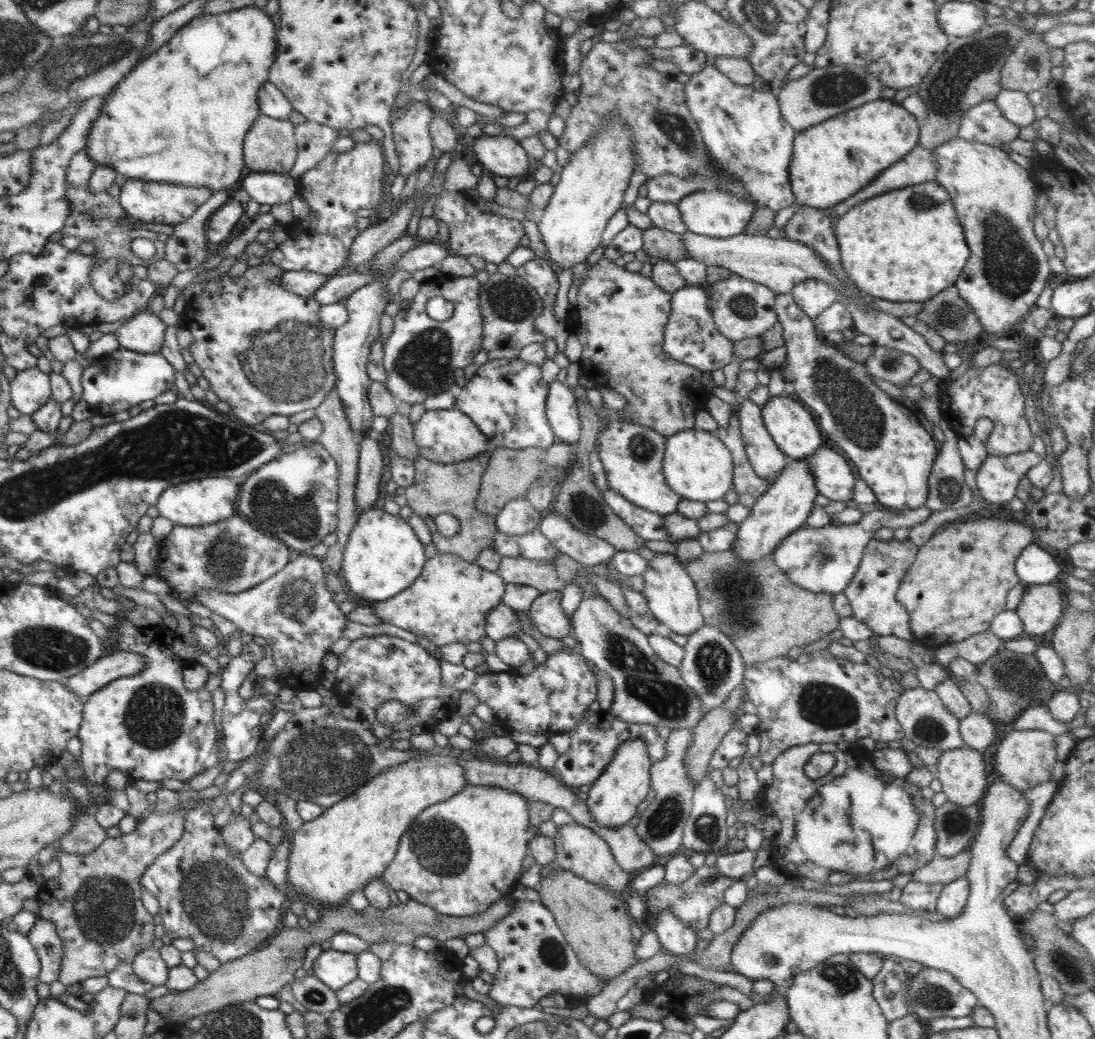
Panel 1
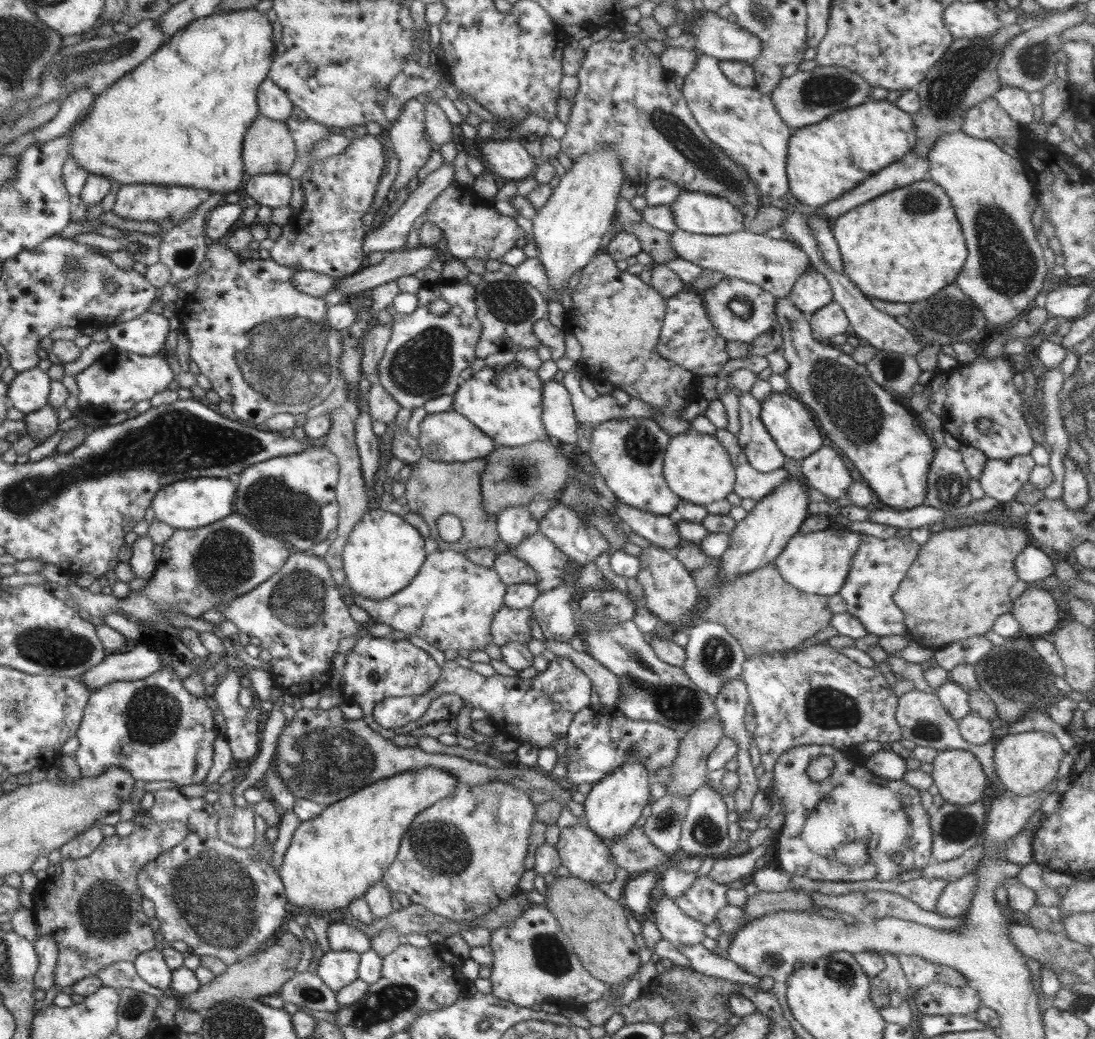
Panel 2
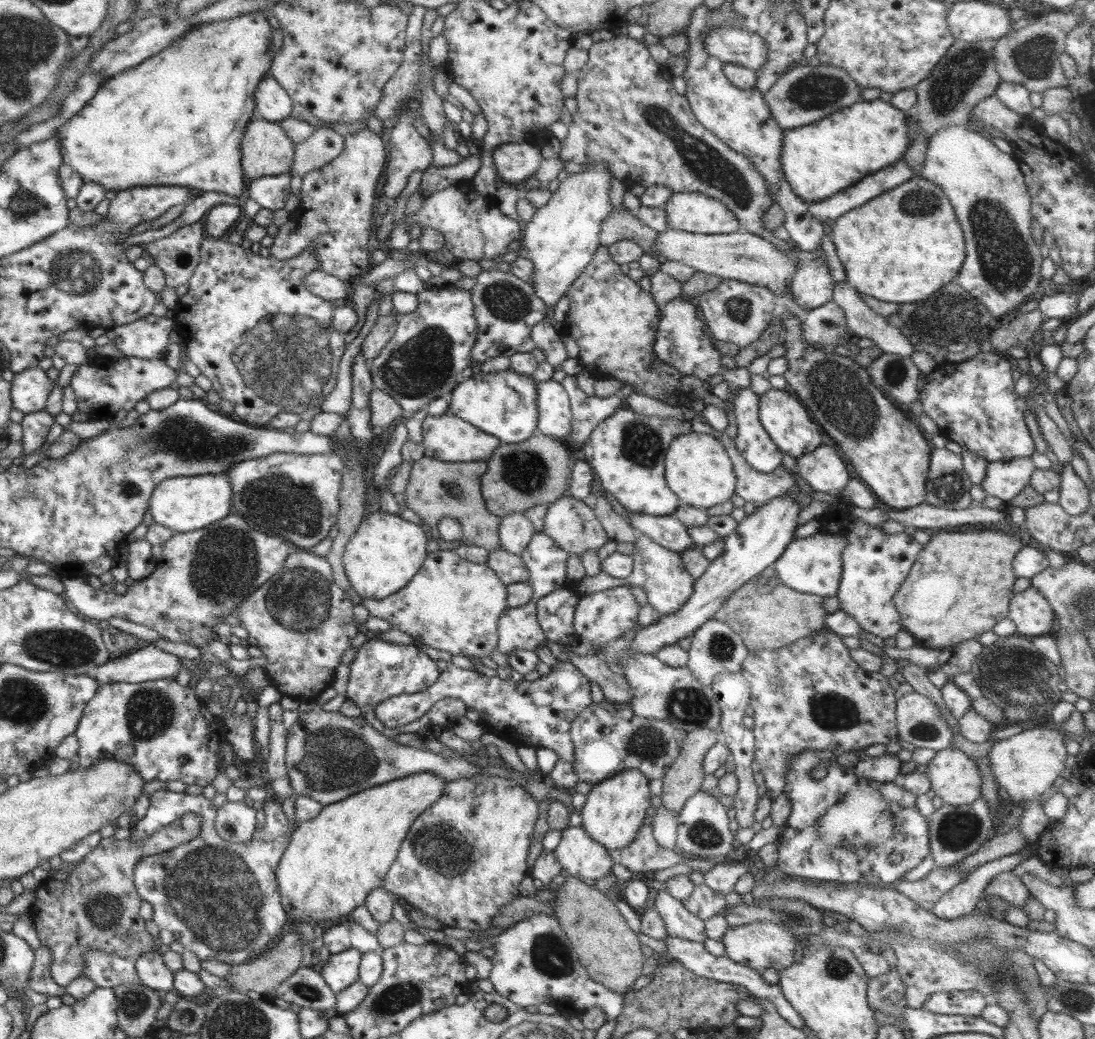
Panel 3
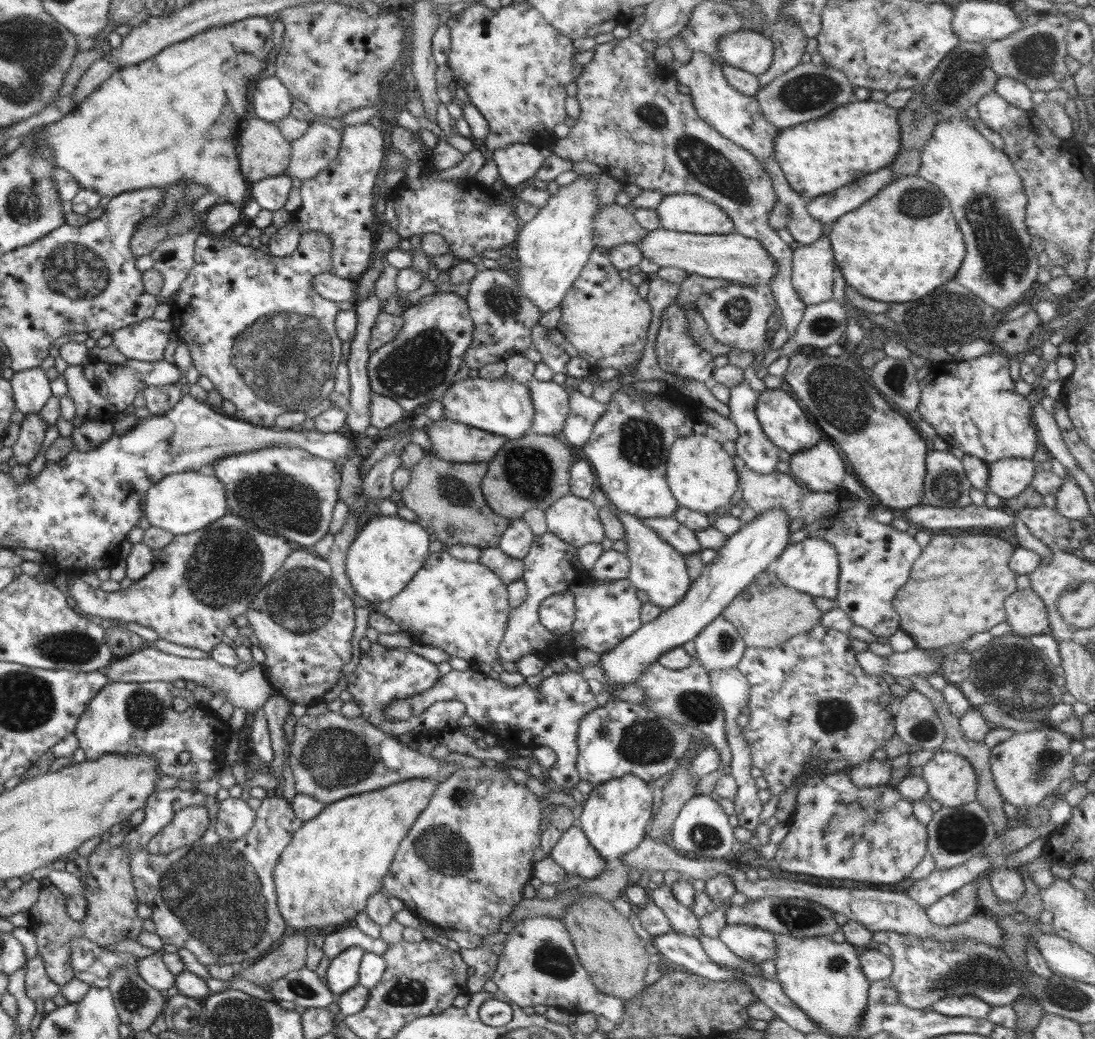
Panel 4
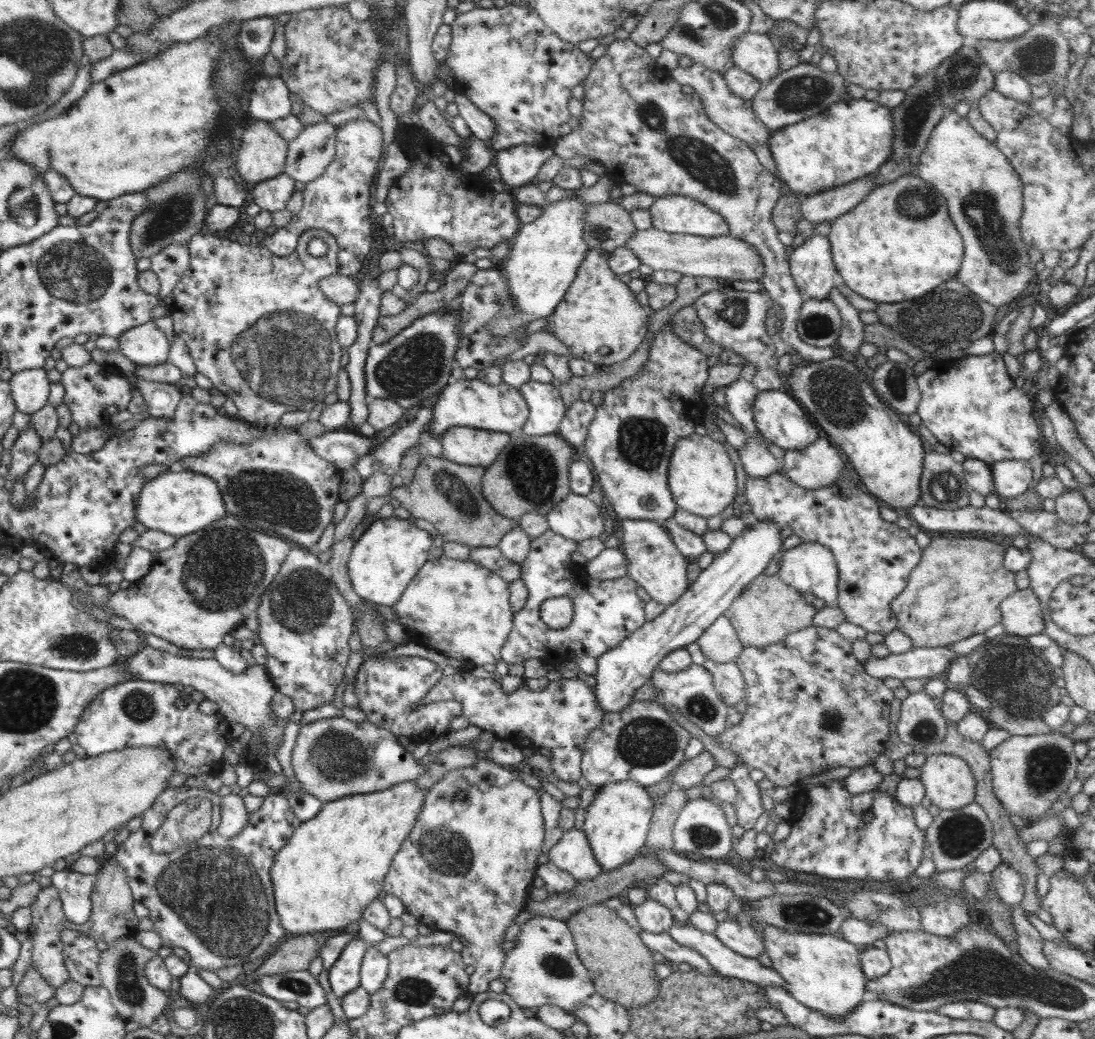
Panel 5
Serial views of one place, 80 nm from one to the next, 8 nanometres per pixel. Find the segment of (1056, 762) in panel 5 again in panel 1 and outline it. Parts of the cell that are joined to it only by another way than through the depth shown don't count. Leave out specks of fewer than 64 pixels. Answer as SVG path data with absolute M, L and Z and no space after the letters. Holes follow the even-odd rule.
M1008 730L996 750L995 771L1000 778L1022 792L1051 779L1052 767L1057 760L1056 741L1053 734L1043 730Z

